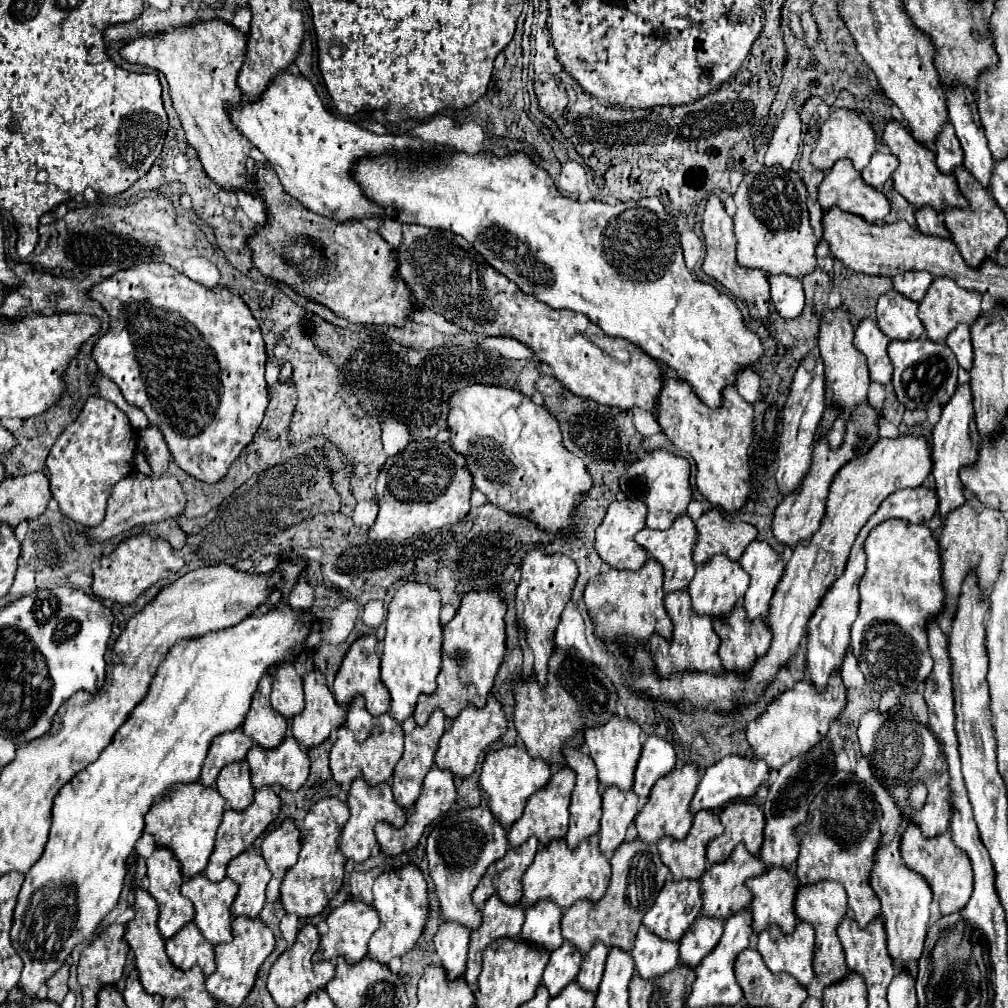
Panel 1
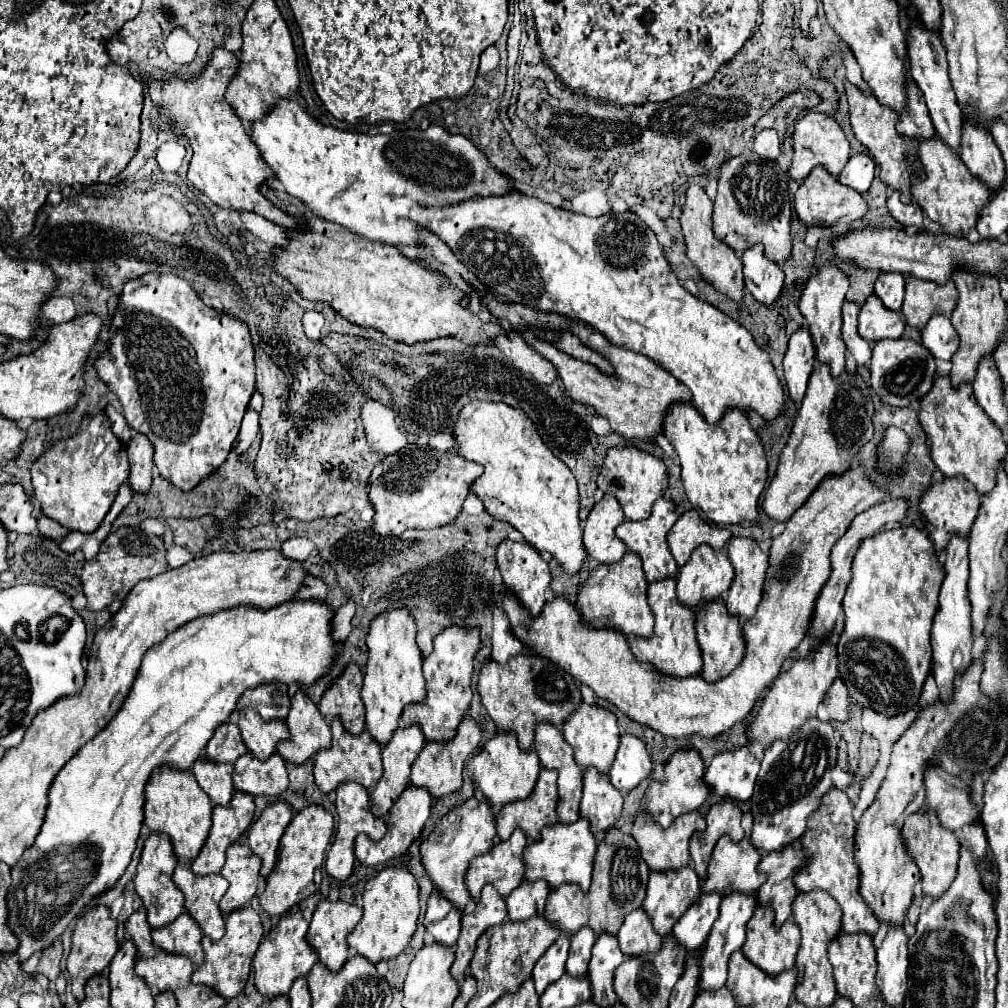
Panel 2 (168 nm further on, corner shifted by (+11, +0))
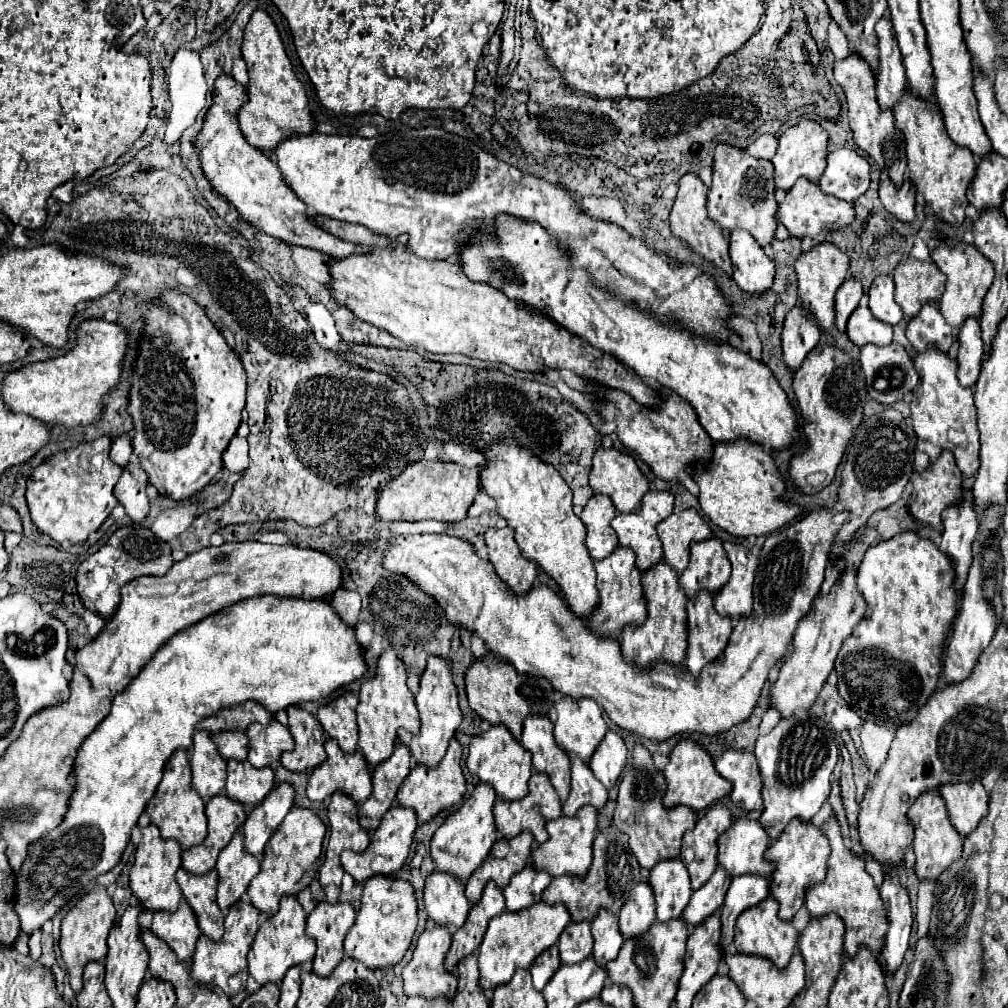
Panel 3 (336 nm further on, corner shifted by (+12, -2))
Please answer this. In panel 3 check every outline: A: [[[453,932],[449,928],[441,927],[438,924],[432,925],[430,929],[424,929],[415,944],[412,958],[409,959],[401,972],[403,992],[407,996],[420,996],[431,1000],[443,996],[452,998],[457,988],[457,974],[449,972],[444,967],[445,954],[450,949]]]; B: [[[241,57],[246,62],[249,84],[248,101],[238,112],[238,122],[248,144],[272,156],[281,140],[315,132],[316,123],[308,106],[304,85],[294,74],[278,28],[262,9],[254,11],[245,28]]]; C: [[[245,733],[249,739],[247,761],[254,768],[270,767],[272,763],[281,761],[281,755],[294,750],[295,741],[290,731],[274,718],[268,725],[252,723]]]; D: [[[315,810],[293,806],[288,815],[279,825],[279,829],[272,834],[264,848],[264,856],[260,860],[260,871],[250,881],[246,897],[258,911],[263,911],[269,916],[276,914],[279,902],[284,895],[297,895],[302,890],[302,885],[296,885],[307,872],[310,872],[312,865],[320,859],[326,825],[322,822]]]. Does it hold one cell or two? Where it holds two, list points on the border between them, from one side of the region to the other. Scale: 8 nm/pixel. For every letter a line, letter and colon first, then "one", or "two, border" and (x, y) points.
A: one
B: one
C: one
D: one

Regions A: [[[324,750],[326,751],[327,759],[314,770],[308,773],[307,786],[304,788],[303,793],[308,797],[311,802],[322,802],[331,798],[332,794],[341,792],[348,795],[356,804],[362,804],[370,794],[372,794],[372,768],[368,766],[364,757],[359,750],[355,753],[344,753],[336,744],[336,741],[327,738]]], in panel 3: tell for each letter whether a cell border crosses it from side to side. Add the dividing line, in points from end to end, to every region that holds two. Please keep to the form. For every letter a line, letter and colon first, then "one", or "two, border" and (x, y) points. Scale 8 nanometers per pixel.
A: one

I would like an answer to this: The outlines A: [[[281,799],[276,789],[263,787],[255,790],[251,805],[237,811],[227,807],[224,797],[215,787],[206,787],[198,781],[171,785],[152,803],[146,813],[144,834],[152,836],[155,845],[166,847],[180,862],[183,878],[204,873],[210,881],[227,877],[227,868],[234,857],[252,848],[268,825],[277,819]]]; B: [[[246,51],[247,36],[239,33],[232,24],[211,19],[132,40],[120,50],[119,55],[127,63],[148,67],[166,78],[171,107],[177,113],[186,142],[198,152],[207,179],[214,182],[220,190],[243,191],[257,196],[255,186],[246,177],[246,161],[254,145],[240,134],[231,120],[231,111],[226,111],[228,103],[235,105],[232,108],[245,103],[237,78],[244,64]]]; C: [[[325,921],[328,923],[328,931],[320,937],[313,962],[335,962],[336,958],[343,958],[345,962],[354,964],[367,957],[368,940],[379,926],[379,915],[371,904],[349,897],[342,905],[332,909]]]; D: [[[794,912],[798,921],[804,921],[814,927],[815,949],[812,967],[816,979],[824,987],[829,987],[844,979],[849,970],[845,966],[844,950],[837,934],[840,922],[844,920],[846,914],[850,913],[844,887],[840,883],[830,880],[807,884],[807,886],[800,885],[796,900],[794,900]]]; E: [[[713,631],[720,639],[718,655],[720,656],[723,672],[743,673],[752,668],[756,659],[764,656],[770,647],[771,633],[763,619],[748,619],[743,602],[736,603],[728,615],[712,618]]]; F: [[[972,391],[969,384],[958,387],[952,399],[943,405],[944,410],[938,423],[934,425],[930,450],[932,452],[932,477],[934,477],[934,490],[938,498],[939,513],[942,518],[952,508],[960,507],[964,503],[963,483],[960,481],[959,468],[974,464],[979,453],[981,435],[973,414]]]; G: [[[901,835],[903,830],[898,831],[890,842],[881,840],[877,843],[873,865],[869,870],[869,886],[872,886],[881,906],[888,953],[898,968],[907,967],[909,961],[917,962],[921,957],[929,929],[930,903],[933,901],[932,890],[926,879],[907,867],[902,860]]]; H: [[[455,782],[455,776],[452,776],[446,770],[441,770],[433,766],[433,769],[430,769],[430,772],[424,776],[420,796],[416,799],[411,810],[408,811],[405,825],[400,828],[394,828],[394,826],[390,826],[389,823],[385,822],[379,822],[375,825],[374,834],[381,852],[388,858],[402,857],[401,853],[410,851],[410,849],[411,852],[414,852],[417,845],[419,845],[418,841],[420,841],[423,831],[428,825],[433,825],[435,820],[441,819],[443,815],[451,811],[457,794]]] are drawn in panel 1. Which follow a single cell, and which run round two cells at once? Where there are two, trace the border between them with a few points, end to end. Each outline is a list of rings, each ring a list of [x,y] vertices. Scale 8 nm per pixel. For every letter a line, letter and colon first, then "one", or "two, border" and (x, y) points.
A: two, border (226, 806), (217, 827), (213, 847), (207, 864), (204, 867), (204, 872)
B: one
C: one
D: one
E: one
F: one
G: one
H: one

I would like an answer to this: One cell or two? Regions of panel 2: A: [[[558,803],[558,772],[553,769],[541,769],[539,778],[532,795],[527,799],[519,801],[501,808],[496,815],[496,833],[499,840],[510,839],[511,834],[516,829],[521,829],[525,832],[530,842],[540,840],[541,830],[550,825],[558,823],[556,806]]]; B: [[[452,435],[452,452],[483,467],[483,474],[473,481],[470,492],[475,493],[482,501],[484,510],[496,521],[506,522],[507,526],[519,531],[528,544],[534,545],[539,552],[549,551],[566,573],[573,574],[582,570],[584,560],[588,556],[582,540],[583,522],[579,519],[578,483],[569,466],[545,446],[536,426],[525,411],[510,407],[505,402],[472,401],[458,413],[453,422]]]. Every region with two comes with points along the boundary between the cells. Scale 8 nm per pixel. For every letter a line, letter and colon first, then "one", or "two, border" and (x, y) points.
A: one
B: one

